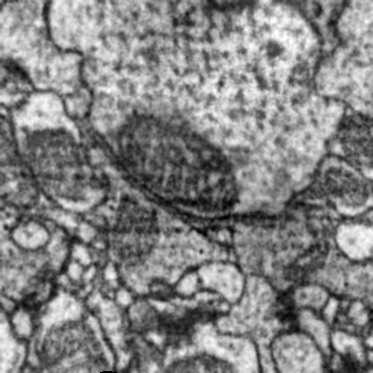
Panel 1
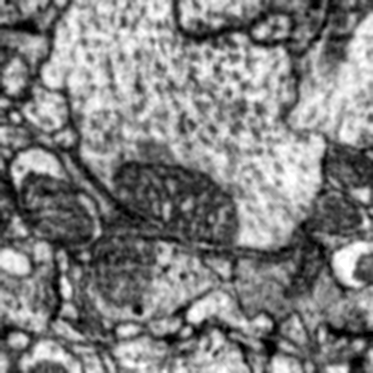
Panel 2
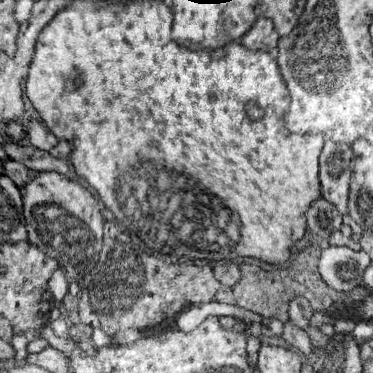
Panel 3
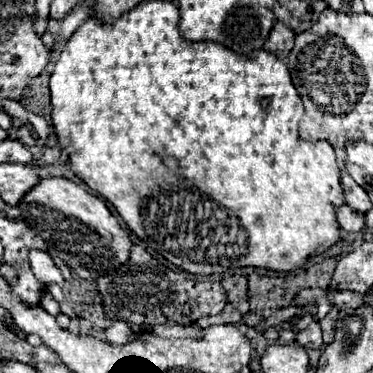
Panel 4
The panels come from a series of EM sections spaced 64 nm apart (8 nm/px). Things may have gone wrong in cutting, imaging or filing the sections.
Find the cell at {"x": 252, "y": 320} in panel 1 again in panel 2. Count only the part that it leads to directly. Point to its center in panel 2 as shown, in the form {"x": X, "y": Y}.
{"x": 258, "y": 362}

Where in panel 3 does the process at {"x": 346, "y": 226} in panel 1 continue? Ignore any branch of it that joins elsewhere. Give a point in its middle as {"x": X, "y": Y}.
{"x": 340, "y": 268}

